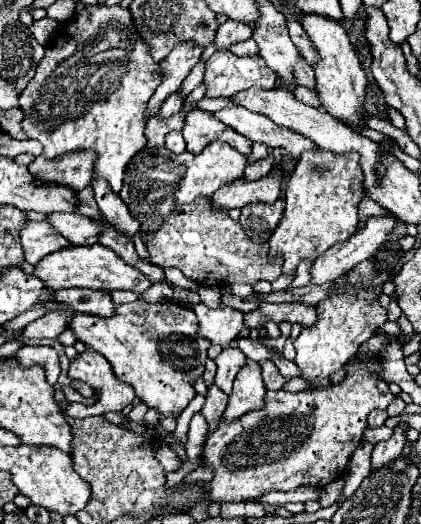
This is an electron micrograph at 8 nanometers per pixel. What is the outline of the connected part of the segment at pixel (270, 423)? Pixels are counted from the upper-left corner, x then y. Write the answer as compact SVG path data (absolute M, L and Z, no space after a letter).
M372 353L360 355L358 367L346 371L346 377L338 385L306 389L300 393L268 391L260 409L248 411L234 421L220 421L216 431L204 445L204 465L210 465L214 479L206 485L212 501L240 503L252 497L260 497L268 491L292 491L298 487L324 487L344 475L350 455L362 441L362 433L368 427L366 419L372 409L386 409L394 395L388 391L388 383L380 377L378 359Z

